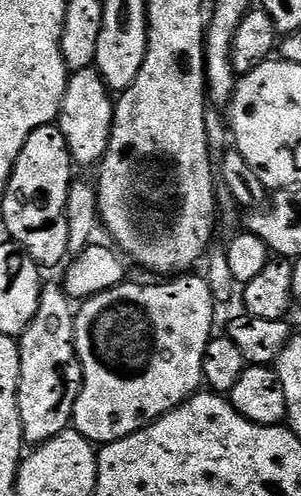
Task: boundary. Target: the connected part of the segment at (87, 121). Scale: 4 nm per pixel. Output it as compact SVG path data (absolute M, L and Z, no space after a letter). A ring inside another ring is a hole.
M94 66L74 71L67 79L65 96L61 100L57 125L69 144L71 161L76 167L98 167L109 148L111 130L115 126L115 103L112 91Z

